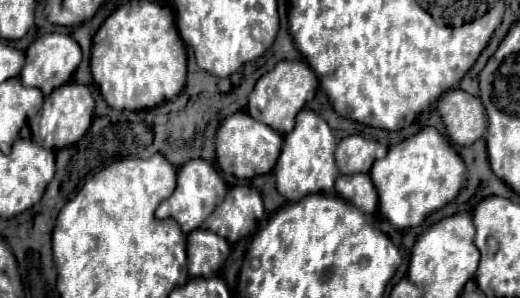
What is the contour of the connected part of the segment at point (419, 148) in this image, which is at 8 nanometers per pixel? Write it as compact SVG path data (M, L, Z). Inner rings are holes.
M425 128L389 148L387 156L371 168L371 180L379 194L379 212L395 230L405 230L419 226L431 212L459 196L467 182L467 166L435 128Z

